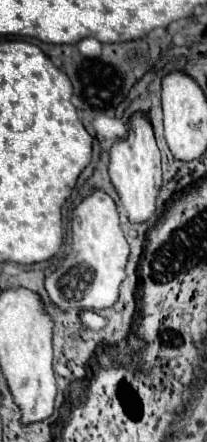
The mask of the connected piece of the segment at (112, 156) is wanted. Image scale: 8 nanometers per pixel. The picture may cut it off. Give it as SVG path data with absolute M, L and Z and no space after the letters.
M137 112L129 120L129 136L111 146L109 152L109 178L117 190L129 222L141 224L155 212L155 198L161 188L161 154L155 144L151 124L145 114Z

